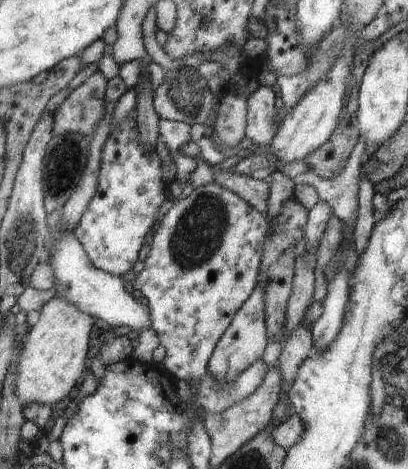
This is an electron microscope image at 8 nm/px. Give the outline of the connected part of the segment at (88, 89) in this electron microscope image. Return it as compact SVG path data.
M95 71L75 88L53 112L53 136L71 132L93 135L105 117L107 83L108 79Z

